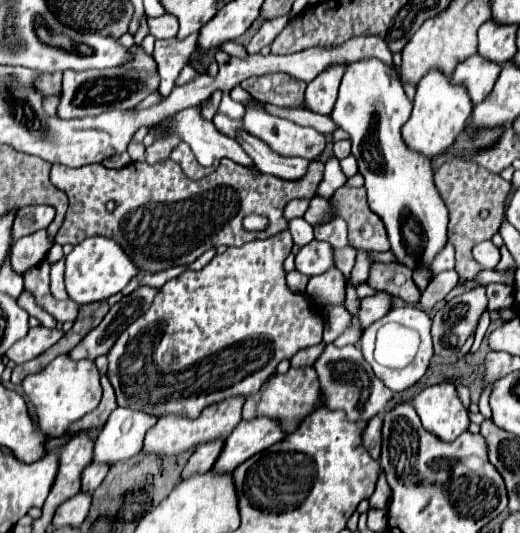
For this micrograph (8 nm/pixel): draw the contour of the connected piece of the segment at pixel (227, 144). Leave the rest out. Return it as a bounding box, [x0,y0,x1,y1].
[148,99,254,167]

